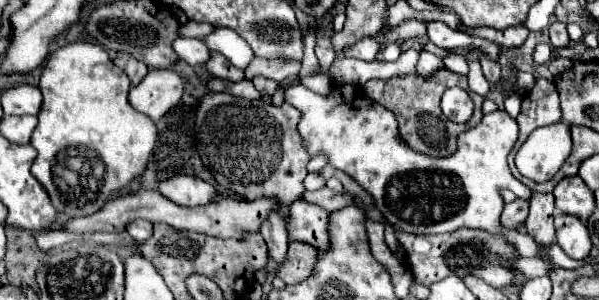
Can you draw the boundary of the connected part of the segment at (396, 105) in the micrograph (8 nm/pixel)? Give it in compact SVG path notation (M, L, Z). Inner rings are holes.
M441 70L431 80L423 80L423 78L417 78L413 74L411 76L389 78L389 80L369 80L363 86L363 92L371 100L375 100L377 104L389 108L395 114L395 118L399 122L399 134L403 136L403 140L409 146L413 146L415 150L421 150L421 152L431 152L431 154L437 154L437 156L445 156L445 154L451 154L455 150L455 146L451 144L451 138L455 138L465 128L473 128L483 118L483 112L481 112L483 98L479 94L475 94L475 92L471 92L473 102L475 102L475 114L473 114L469 124L451 124L445 116L441 118L441 106L439 106L441 94L451 86L459 86L459 88L469 90L465 76L453 74L449 70Z

